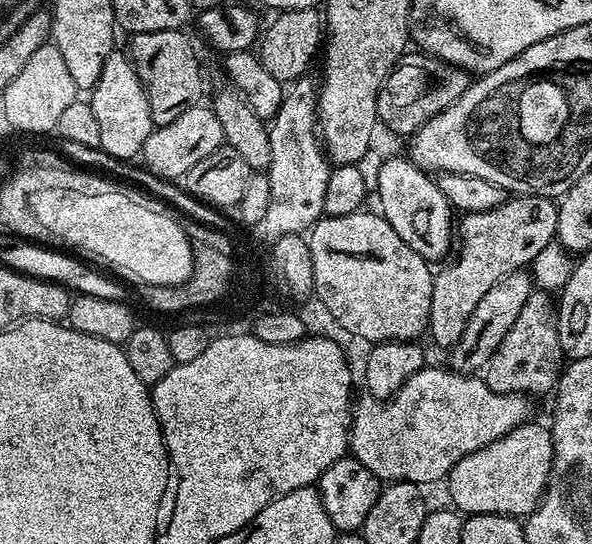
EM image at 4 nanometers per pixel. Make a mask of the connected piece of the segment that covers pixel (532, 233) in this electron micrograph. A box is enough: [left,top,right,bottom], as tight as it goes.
[428,194,557,350]

